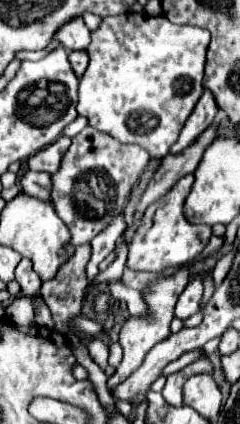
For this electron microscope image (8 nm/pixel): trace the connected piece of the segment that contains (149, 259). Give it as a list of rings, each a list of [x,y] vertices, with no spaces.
[[[184,175],[160,201],[152,203],[142,219],[140,231],[134,235],[130,247],[128,247],[128,267],[136,271],[156,271],[162,273],[170,267],[180,267],[188,261],[192,261],[208,243],[212,235],[212,227],[208,225],[194,225],[188,223],[188,219],[182,213],[182,205],[186,195],[190,193],[190,185],[194,181],[194,175]]]

